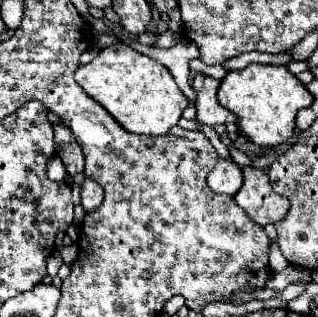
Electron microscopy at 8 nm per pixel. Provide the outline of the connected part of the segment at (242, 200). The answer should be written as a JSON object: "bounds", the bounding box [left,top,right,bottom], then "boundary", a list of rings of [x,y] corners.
{"bounds":[234,167,290,227],"boundary":[[[244,167],[242,173],[244,173],[244,185],[240,187],[234,199],[246,211],[246,215],[262,227],[266,227],[268,223],[282,221],[290,209],[288,199],[274,193],[268,175],[264,171],[254,167]]]}

